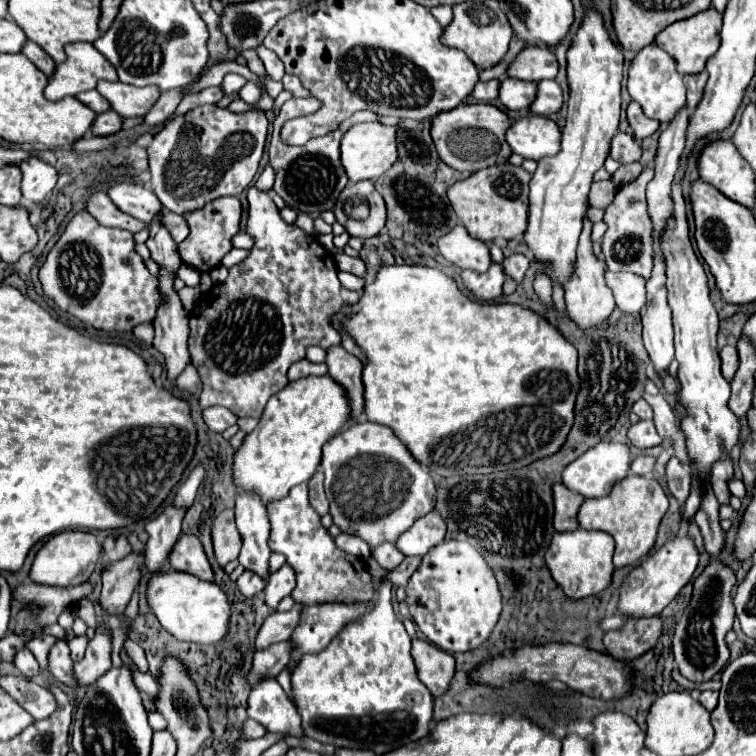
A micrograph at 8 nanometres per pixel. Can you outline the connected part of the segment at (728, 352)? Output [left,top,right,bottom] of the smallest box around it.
[719,346,739,382]

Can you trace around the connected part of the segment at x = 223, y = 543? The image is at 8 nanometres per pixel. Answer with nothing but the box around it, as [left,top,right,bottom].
[211,510,241,566]

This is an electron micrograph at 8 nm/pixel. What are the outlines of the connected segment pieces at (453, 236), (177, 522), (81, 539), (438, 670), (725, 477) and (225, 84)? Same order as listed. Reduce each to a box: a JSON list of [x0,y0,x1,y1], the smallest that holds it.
[[439,224,491,272],[145,504,185,572],[29,530,103,586],[411,638,455,696],[711,458,733,502],[221,74,247,96]]

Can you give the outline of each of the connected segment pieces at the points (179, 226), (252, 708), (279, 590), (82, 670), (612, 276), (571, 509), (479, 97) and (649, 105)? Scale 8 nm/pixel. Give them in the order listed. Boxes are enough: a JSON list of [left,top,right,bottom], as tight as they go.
[[165,212,189,244],[249,678,303,736],[265,564,295,608],[73,628,111,686],[605,272,645,314],[553,482,583,532],[471,80,499,102],[627,44,685,124]]

